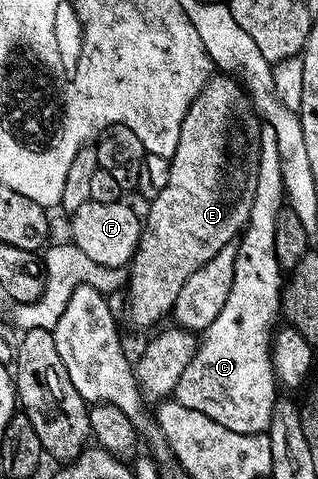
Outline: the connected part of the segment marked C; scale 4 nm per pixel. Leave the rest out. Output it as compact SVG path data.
M259 194L254 198L243 239L236 245L235 274L231 292L227 294L227 302L223 302L219 318L215 318L215 322L211 322L211 326L205 329L199 344L199 353L191 358L187 370L183 370L175 386L175 399L179 403L191 410L199 410L199 414L207 414L207 418L219 422L219 426L227 426L227 430L235 430L239 434L268 433L269 423L273 420L273 407L279 399L279 385L277 375L273 373L271 351L275 325L278 323L276 320L279 320L281 310L283 287L283 269L273 245L278 215L279 209L271 197Z

